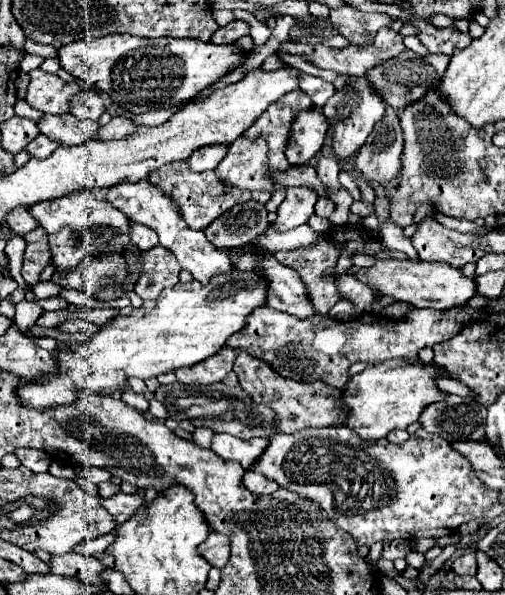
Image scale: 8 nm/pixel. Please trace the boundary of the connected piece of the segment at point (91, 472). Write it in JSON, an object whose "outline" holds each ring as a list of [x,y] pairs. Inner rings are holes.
{"outline":[[[82,467],[82,469],[78,471],[78,475],[86,477],[86,479],[88,479],[88,481],[92,481],[94,485],[104,483],[104,481],[108,481],[108,479],[110,479],[110,473],[106,473],[104,469],[96,469],[96,467]]]}

